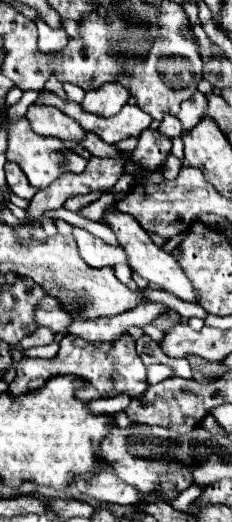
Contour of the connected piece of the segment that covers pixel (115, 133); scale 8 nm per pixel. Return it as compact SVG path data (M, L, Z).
M127 104L123 108L123 112L119 112L117 116L111 118L99 118L99 116L81 116L79 124L89 130L95 132L101 140L105 140L107 144L117 144L129 136L139 136L145 128L149 128L151 124L151 116L145 114L141 108L135 108L131 104Z

